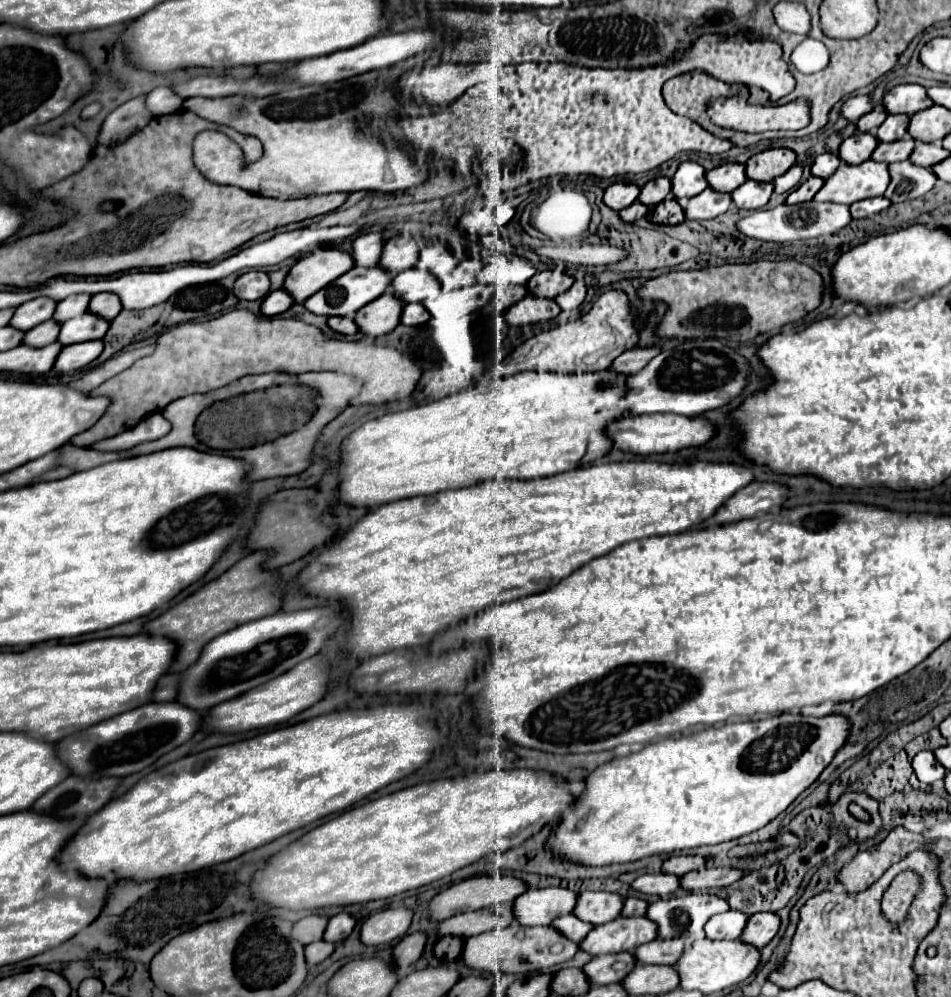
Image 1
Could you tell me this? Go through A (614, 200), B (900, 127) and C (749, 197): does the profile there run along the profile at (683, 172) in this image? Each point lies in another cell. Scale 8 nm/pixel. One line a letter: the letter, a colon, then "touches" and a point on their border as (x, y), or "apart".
A: apart
B: apart
C: apart

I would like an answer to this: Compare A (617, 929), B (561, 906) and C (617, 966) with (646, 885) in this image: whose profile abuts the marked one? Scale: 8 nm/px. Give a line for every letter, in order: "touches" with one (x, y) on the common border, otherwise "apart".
A: apart
B: apart
C: apart

